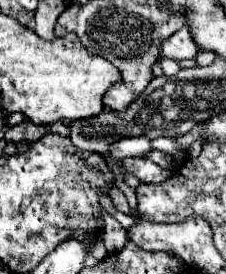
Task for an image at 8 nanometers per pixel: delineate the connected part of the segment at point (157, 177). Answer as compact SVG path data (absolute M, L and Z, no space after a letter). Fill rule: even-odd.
M126 157L122 165L126 171L134 173L142 183L162 183L172 177L170 169L164 169L146 157Z

